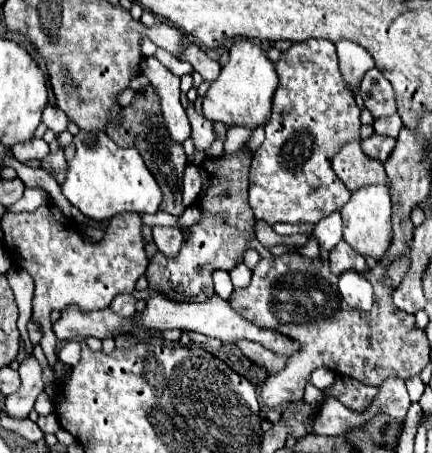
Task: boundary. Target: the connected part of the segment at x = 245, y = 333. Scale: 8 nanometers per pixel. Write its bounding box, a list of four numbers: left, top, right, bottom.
[140,295,298,355]

